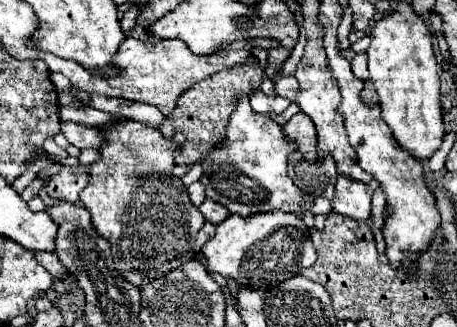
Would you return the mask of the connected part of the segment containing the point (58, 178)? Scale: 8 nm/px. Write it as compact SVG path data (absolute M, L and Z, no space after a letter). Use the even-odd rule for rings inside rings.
M62 166L62 170L52 176L46 182L46 192L52 198L64 198L72 204L78 202L78 194L80 190L88 184L88 168L72 168L72 166Z

